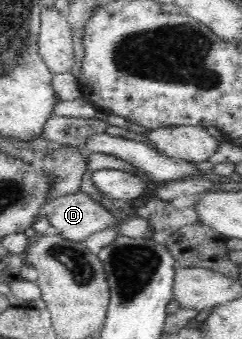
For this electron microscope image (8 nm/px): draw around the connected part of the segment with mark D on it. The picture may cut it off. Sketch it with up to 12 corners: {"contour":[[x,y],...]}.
{"contour":[[81,191],[44,204],[66,240],[85,241],[119,219]]}

